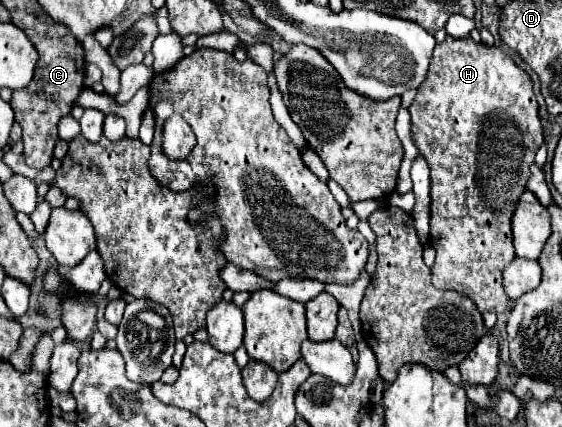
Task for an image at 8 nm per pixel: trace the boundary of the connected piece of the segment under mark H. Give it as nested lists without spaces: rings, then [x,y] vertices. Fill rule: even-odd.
[[[447,37],[443,43],[439,43],[433,51],[431,65],[427,71],[425,81],[417,89],[417,97],[409,107],[411,119],[413,119],[413,139],[421,151],[421,155],[427,159],[431,167],[431,245],[437,251],[437,259],[431,267],[433,273],[433,285],[437,289],[451,289],[459,291],[475,301],[481,313],[491,311],[491,313],[509,313],[513,309],[513,301],[509,295],[505,295],[503,287],[503,271],[505,267],[515,259],[513,251],[513,231],[511,231],[511,219],[513,219],[513,207],[517,205],[517,199],[523,195],[527,189],[525,183],[529,181],[529,167],[535,163],[535,153],[543,145],[543,125],[539,119],[539,105],[537,97],[533,93],[533,81],[531,77],[515,65],[515,61],[503,53],[499,47],[487,47],[485,43],[475,43],[471,37],[467,39],[455,39]]]

